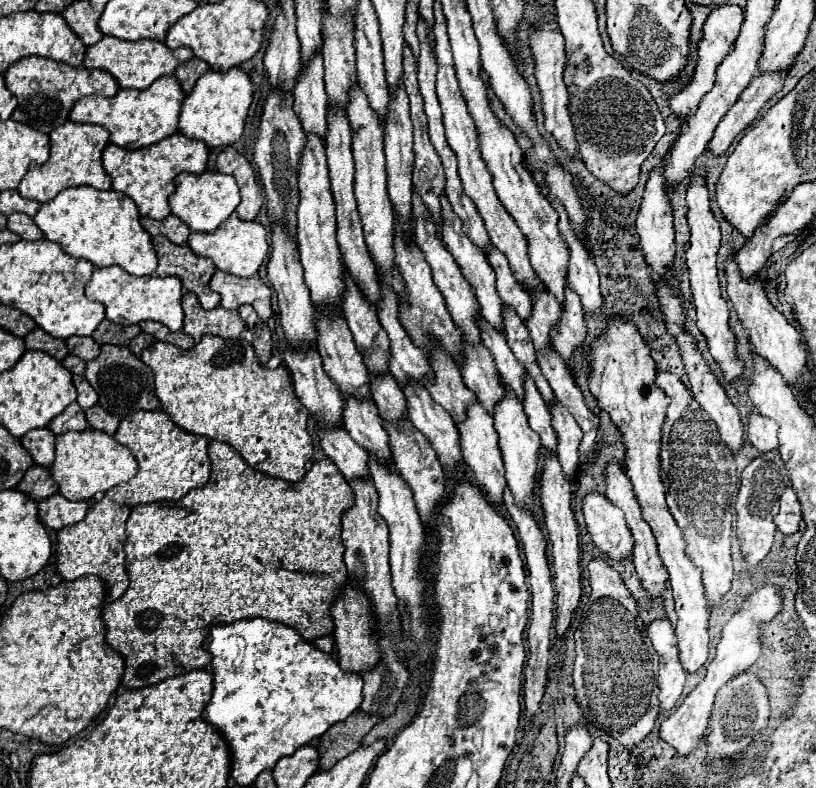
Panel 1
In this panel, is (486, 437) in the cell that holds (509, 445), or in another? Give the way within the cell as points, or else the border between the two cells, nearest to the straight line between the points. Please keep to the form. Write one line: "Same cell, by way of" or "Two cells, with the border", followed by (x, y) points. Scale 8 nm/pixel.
Two cells, with the border (492, 414), (494, 429), (497, 433), (497, 444), (502, 456), (502, 461), (504, 462), (507, 486)

